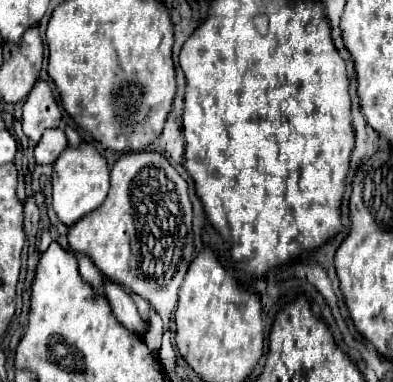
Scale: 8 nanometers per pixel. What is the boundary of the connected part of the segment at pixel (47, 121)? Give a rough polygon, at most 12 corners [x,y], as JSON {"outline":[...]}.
{"outline":[[48,83],[26,97],[22,129],[40,141],[60,125],[62,113]]}

